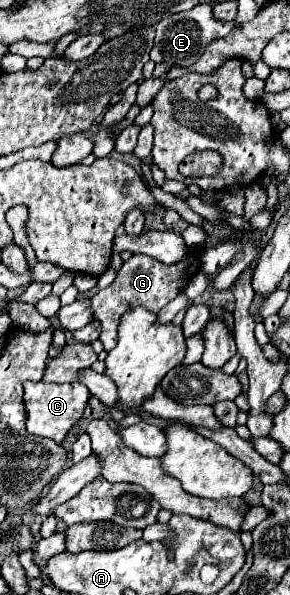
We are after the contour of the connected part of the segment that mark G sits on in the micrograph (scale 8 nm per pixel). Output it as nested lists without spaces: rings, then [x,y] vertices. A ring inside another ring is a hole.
[[[189,251],[189,255],[175,263],[175,265],[165,265],[149,255],[133,255],[129,261],[125,261],[115,277],[115,281],[101,289],[99,293],[93,295],[91,299],[91,307],[95,311],[95,317],[101,323],[101,337],[99,341],[103,343],[105,351],[111,351],[117,343],[117,325],[119,319],[125,311],[133,309],[133,307],[145,307],[153,313],[159,313],[169,301],[173,301],[187,285],[187,281],[199,271],[199,251]]]

